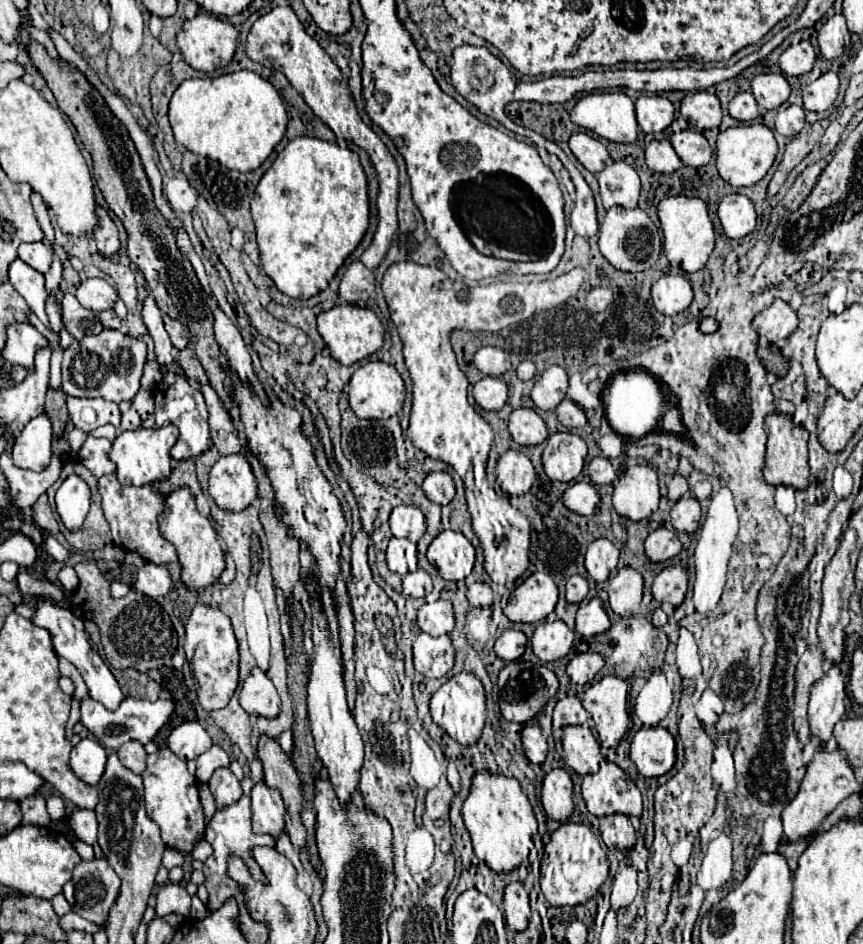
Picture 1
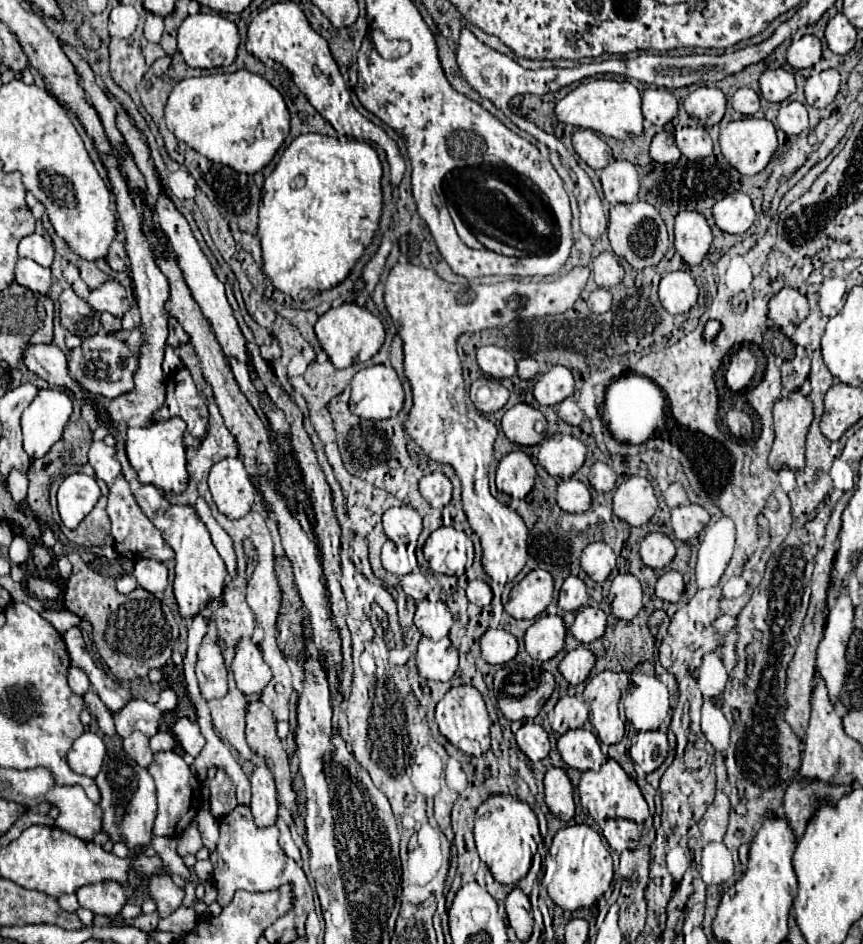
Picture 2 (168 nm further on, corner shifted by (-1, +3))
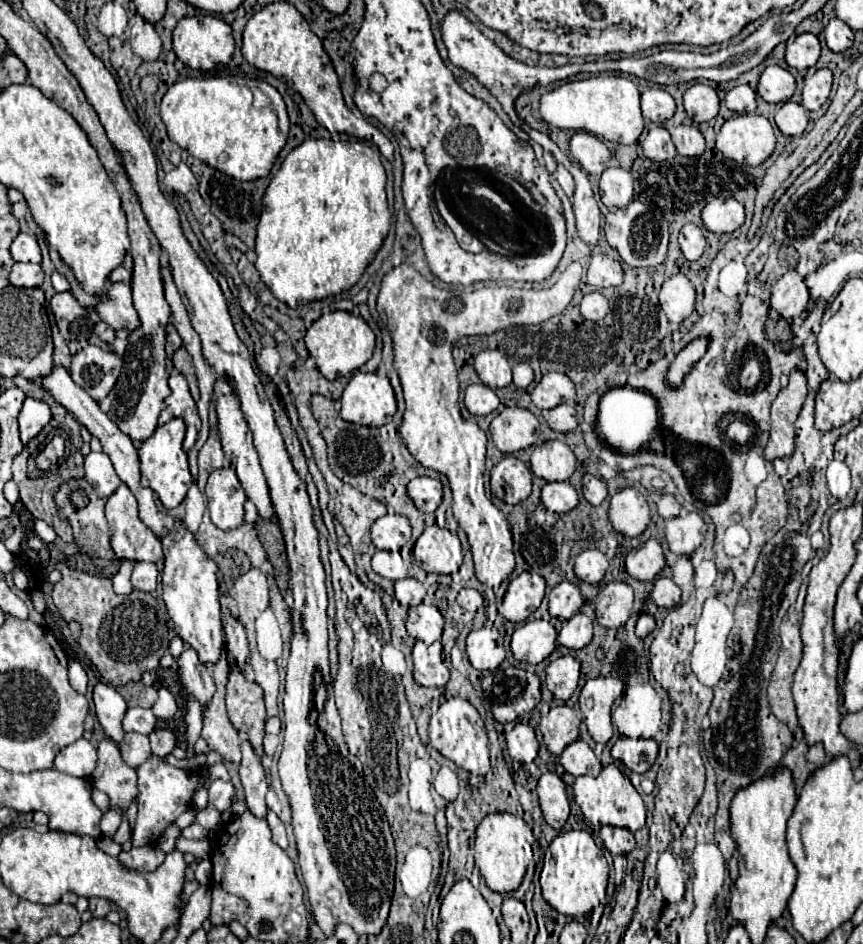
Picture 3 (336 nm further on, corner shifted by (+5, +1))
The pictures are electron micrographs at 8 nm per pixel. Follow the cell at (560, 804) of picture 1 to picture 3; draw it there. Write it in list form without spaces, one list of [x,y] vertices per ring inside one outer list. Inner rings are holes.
[[[546,772],[540,776],[536,790],[538,790],[538,800],[544,820],[552,828],[560,830],[570,816],[570,802],[562,778],[554,772]]]

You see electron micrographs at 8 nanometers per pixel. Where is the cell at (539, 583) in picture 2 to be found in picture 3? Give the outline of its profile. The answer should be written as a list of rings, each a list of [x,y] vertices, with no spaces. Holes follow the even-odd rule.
[[[522,572],[510,582],[502,604],[498,606],[498,612],[510,622],[522,622],[540,606],[544,590],[546,584],[542,576],[534,572]]]

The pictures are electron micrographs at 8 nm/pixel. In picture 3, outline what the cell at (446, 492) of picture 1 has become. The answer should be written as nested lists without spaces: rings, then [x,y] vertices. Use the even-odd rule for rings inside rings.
[[[420,476],[408,484],[408,496],[422,512],[434,512],[442,502],[442,484],[436,478]]]

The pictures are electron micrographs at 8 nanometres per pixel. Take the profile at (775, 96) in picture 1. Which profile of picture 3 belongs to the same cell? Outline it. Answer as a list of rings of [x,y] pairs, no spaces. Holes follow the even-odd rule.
[[[768,66],[758,82],[758,94],[766,100],[766,102],[786,102],[790,100],[790,96],[796,90],[796,82],[794,76],[780,68],[780,66]]]

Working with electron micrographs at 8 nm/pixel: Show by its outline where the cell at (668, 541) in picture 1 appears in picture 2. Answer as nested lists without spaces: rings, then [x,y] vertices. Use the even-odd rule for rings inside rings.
[[[654,532],[654,534],[648,534],[640,542],[642,564],[652,570],[662,570],[664,566],[668,566],[672,562],[674,554],[676,554],[676,548],[666,534]]]

